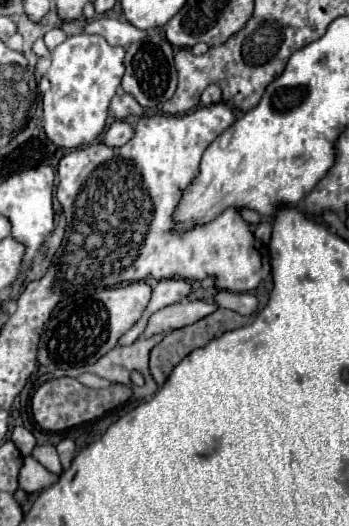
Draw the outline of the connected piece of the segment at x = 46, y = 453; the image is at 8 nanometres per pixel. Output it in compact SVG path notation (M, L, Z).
M50 444L36 446L36 448L34 448L34 458L36 458L44 468L48 468L50 472L54 472L54 474L60 474L60 472L62 472L60 462L58 462L58 454L56 454L56 448L54 448L54 446L50 446Z

